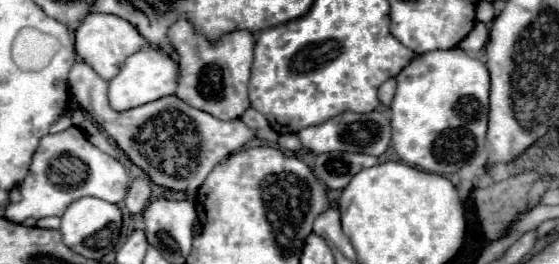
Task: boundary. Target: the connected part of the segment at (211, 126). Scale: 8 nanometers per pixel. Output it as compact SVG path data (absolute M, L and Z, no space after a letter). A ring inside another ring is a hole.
M75 62L71 68L69 88L79 106L117 142L133 166L141 168L157 186L185 192L189 202L195 202L195 194L213 166L219 166L225 158L243 150L245 144L255 138L253 130L249 130L241 120L217 120L215 116L181 102L175 94L125 112L113 112L107 102L107 82L85 62Z

